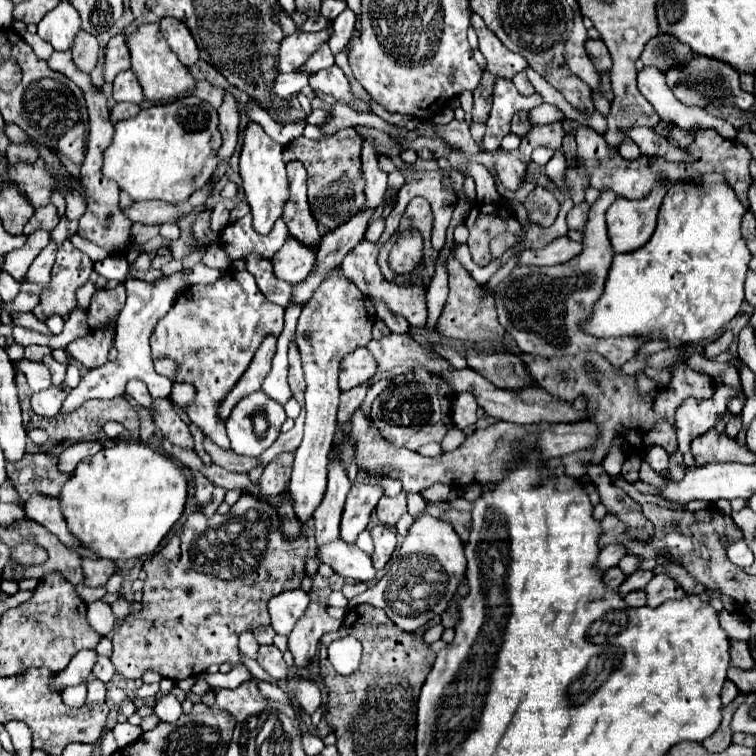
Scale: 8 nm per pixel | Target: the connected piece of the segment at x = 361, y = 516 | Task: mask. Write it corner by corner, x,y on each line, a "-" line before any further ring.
358,470
358,478
352,484
352,490
346,498
344,514
342,514
342,524
340,524
340,538
348,544
354,544
358,534
366,530
370,512
374,510
376,502
382,496
382,488
368,484
368,474
366,470

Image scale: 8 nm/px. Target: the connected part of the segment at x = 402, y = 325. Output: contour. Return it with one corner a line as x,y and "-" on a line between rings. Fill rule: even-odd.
376,304
376,314
378,314
380,320
386,322
386,326
388,326
394,334
408,334
408,332
410,332
410,324
408,324
402,316
390,314
390,310
386,310
386,306

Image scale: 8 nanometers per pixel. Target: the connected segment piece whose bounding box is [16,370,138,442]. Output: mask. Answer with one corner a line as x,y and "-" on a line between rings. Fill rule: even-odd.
16,370
16,386
18,386
18,396
20,396
20,404
22,404
22,418
24,418
24,428
30,432
32,428
42,428
46,434
48,434
48,438
50,440
54,440
54,442
64,442
64,440
80,440
80,438
86,438
86,436
92,436
92,434
96,434
96,432
100,432
102,430
102,426
106,424
106,422
110,422
110,420
116,420
116,422
120,422
126,430
136,430
138,428
138,414
134,412
134,408
122,398
122,396
118,396
118,398
112,398
110,402
102,402
102,400
88,400
88,402
84,402
78,410
74,410
74,412
68,412
68,414
58,414
58,416
54,416
54,418
40,418
40,416
36,416
34,414
34,410
32,410
32,406
30,406
30,394
32,394
32,390
30,390
30,386
28,386
28,382
26,382
26,376
20,372
20,370

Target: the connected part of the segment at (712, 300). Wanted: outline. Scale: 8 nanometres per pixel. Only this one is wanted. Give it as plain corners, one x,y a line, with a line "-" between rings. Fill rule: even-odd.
710,174
698,184
670,186
666,192
658,226
652,238
638,250
628,254
614,254
612,266
606,276
604,292
596,300
590,316
582,320
580,328
596,338
622,338
622,336
644,336
648,340
666,340
670,348
686,342
700,342
716,336
724,324
728,324
744,302
744,278
750,262
750,252
740,236
740,220
744,206
734,198
734,190

